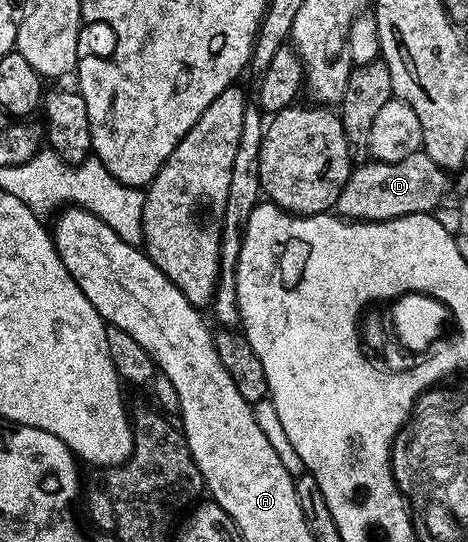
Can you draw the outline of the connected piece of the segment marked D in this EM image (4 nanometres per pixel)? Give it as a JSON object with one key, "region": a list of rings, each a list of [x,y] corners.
{"region":[[[417,150],[411,156],[403,156],[398,162],[369,160],[366,166],[358,165],[350,173],[345,187],[337,197],[336,213],[345,220],[363,222],[386,222],[408,214],[432,214],[442,205],[445,189],[449,186],[450,175],[425,154]]]}

